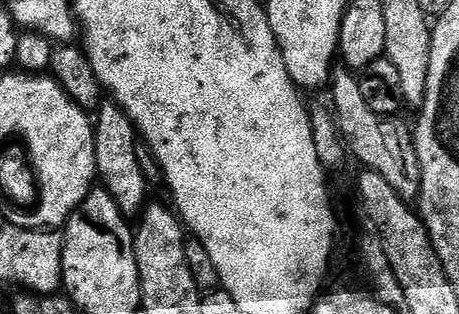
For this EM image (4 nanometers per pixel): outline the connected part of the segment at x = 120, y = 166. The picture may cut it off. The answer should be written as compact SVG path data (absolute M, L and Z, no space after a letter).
M113 102L99 104L94 121L94 149L96 150L96 173L101 187L112 194L116 206L127 218L137 217L147 203L147 176L141 172L140 163L136 158L136 148L140 136L134 123L122 107Z

